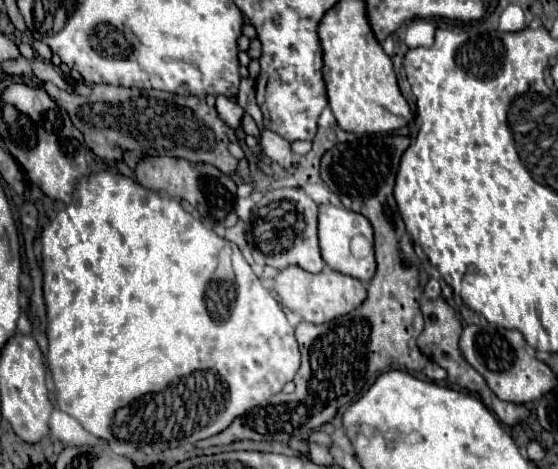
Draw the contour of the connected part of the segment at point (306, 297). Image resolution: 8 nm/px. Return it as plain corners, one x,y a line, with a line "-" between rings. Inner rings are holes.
287,266
275,276
275,290
289,310
299,312
303,320
313,324
325,324
337,316
345,316
367,298
367,290
357,278
335,272
329,266
317,274
311,274
299,266

